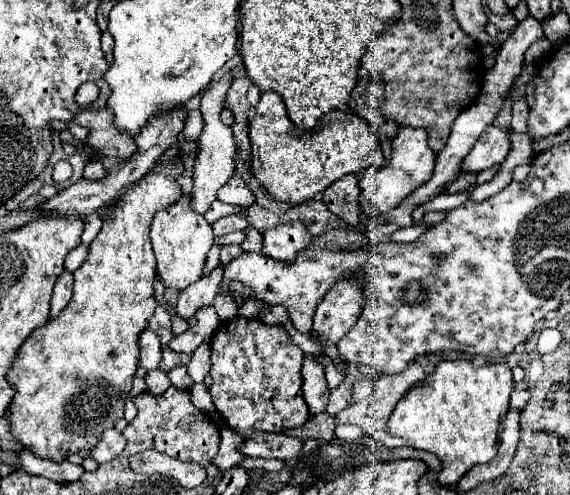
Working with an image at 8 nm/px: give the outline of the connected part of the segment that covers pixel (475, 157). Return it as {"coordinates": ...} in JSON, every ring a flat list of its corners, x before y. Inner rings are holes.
{"coordinates":[[491,125,465,155,461,163,461,173,481,173,499,165,509,151,509,131,501,131,497,125]]}

